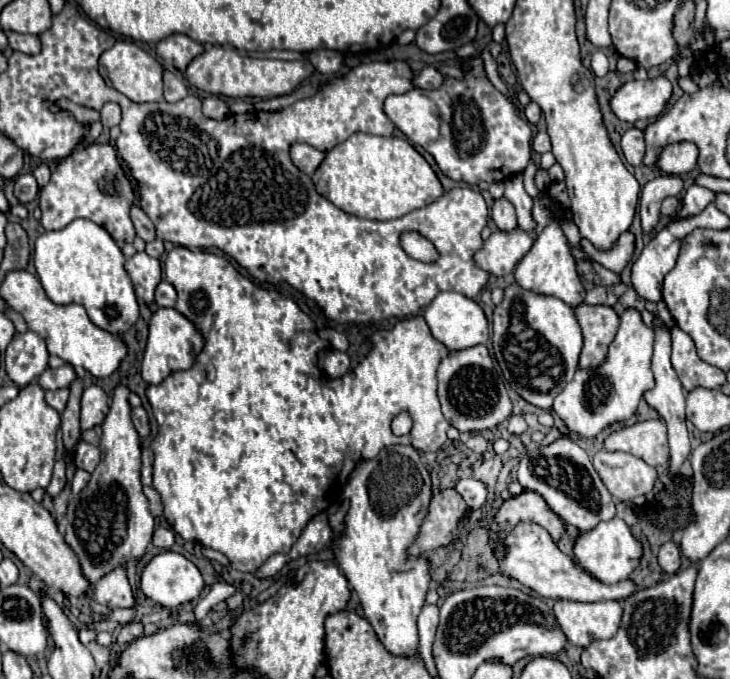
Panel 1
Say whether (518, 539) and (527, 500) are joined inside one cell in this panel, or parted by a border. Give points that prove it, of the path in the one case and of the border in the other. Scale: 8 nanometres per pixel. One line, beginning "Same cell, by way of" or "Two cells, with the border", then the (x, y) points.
Two cells, with the border (499, 562), (506, 558), (507, 555), (507, 549), (503, 542), (520, 523), (526, 522), (541, 525), (548, 531), (549, 536), (555, 542), (559, 541)

